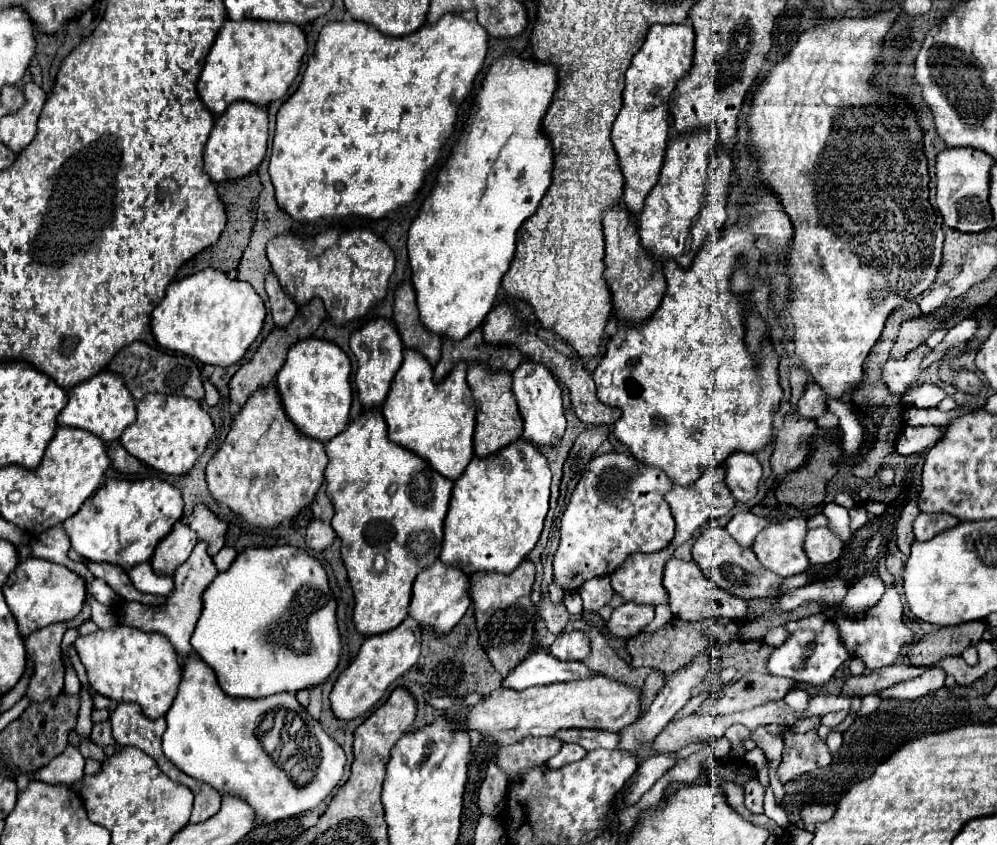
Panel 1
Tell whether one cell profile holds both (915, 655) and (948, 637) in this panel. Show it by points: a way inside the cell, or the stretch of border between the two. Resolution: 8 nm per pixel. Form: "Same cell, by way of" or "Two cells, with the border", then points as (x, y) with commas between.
Same cell, by way of (917, 649)

